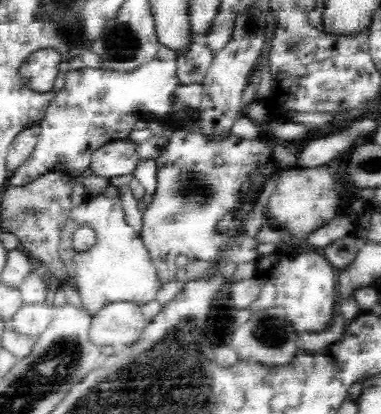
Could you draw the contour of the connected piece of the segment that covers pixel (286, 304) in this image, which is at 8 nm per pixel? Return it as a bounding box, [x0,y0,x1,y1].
[247,249,337,333]

